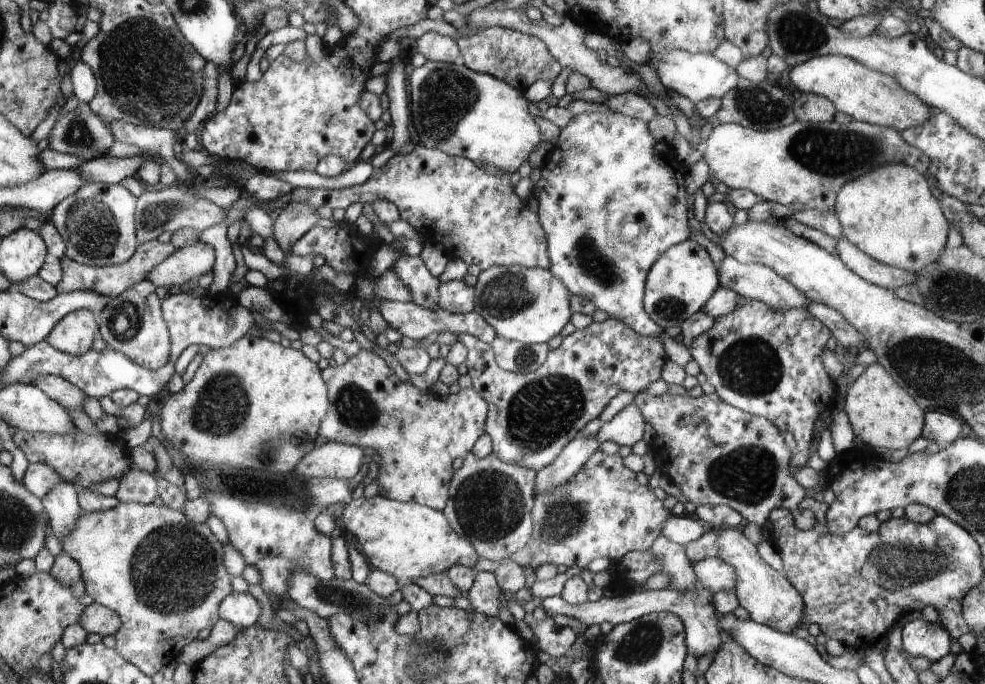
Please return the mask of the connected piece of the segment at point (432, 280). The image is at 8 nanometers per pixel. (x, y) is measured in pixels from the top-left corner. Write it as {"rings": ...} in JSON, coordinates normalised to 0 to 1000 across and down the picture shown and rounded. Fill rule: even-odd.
{"rings":[[[408,373],[399,396],[416,425],[416,442],[438,455],[448,452],[445,444],[448,411],[432,392],[426,373]]]}

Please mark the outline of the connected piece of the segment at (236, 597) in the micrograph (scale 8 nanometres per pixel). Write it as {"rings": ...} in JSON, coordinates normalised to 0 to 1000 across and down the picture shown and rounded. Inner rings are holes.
{"rings":[[[238,864],[224,880],[224,902],[245,920],[260,911],[264,895],[264,879],[252,864]]]}

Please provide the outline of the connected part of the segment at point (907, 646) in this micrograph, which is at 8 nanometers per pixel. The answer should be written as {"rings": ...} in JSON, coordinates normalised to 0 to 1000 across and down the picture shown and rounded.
{"rings":[[[932,904],[920,912],[916,920],[916,947],[926,959],[938,959],[952,968],[966,953],[968,927],[956,912]]]}

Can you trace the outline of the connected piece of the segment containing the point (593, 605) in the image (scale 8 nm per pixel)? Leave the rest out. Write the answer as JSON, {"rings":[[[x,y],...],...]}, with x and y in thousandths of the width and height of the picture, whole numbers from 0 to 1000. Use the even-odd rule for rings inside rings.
{"rings":[[[710,855],[708,861],[699,864],[681,861],[680,858],[673,861],[654,861],[645,867],[639,863],[632,863],[628,870],[625,868],[623,873],[611,871],[604,880],[596,877],[588,883],[575,880],[569,870],[564,870],[563,873],[552,874],[549,883],[553,895],[557,898],[579,901],[579,904],[585,904],[585,906],[597,915],[599,912],[611,912],[611,909],[619,909],[619,912],[626,914],[670,893],[684,896],[688,899],[688,904],[695,908],[696,939],[699,955],[710,963],[716,956],[726,955],[736,942],[736,928],[730,917],[731,899],[724,885],[723,874],[724,868],[722,863]]]}

